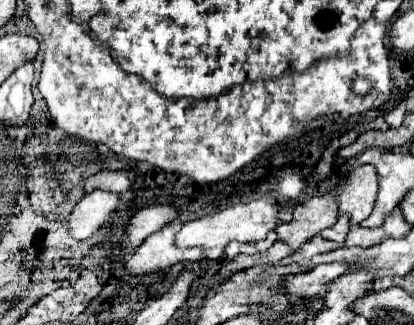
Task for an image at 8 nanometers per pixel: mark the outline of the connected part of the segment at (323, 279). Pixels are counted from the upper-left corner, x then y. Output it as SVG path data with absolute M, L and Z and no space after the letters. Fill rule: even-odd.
M334 262L334 264L320 264L304 274L294 274L286 278L286 292L292 294L292 300L310 298L310 296L324 296L328 284L334 282L338 276L350 270L348 262Z

